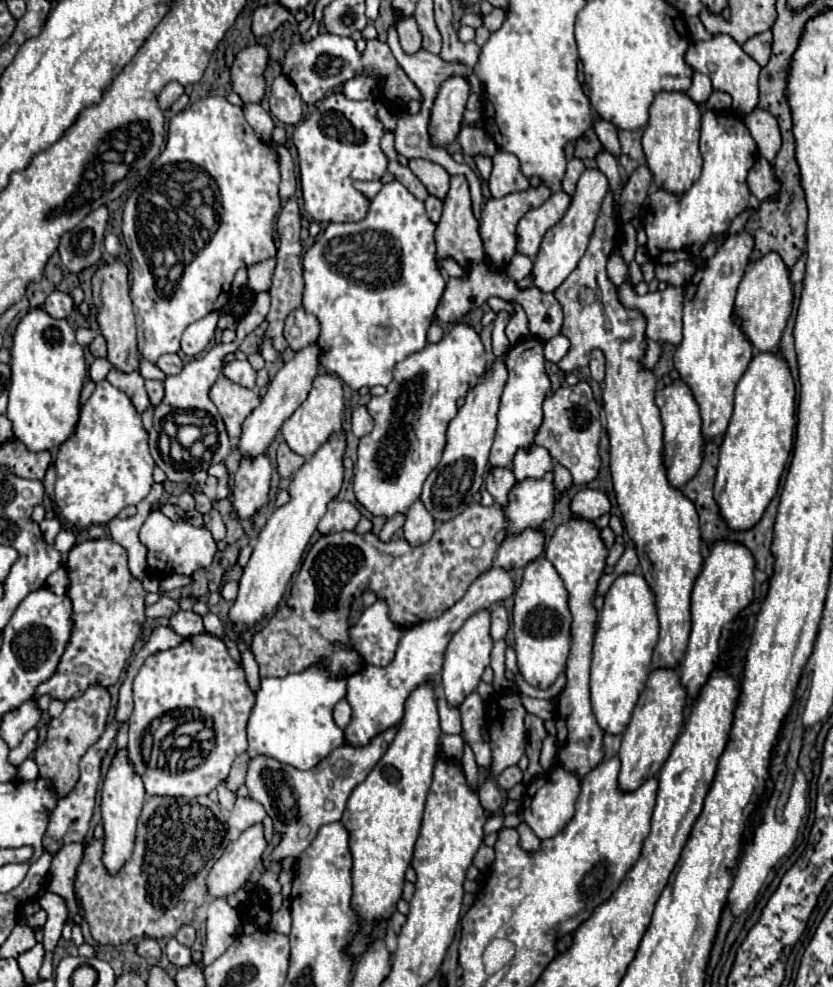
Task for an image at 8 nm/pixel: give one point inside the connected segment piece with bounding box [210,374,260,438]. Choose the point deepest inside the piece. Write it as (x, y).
(235, 403)

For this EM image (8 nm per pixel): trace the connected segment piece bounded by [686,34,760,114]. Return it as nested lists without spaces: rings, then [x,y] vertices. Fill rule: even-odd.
[[[718,34],[718,36],[712,36],[710,40],[706,42],[694,42],[690,46],[690,50],[686,52],[686,62],[706,74],[706,68],[710,64],[714,64],[714,72],[708,74],[710,80],[712,80],[712,86],[714,90],[722,90],[722,92],[728,92],[732,96],[732,106],[740,112],[740,114],[750,114],[756,104],[758,104],[758,76],[760,76],[760,64],[748,56],[744,52],[744,48],[728,34]]]

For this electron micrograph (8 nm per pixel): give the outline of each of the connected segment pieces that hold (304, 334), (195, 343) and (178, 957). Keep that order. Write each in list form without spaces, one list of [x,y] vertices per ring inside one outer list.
[[[298,308],[288,314],[284,336],[292,350],[300,350],[312,344],[314,340],[318,340],[318,334],[320,334],[320,322],[314,314],[308,314],[304,308]]]
[[[210,312],[206,318],[190,324],[186,330],[184,330],[184,336],[182,336],[182,352],[190,358],[198,356],[214,338],[216,334],[216,328],[218,328],[218,318],[220,314],[218,312]]]
[[[170,938],[168,944],[166,944],[166,954],[168,954],[168,960],[176,966],[176,968],[184,968],[192,962],[192,952],[190,948],[182,946],[176,938]]]

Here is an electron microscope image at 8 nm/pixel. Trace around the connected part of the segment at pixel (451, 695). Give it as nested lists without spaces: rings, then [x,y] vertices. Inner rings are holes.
[[[482,608],[474,612],[460,630],[454,632],[446,652],[444,652],[444,670],[442,670],[442,694],[452,706],[460,706],[464,698],[476,690],[484,668],[490,664],[492,652],[492,638],[490,638],[490,610]]]

